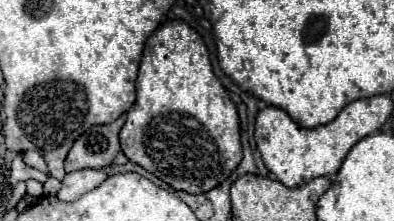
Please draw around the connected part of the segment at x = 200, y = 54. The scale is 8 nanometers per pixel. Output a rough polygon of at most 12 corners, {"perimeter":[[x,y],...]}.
{"perimeter":[[183,20],[145,42],[121,150],[203,194],[243,156],[239,116]]}

